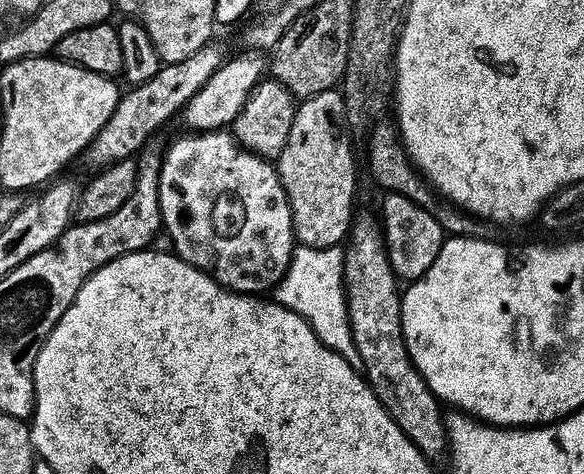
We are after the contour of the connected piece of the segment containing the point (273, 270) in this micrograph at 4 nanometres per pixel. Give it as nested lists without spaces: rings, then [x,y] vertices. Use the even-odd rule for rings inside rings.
[[[211,131],[207,134],[187,134],[177,144],[171,146],[168,157],[164,160],[164,169],[160,172],[160,186],[158,188],[158,204],[160,216],[164,219],[164,228],[172,235],[173,249],[180,259],[192,264],[195,268],[202,268],[207,276],[218,281],[229,292],[238,292],[242,296],[259,297],[268,294],[268,291],[279,289],[282,281],[292,267],[292,257],[298,241],[293,231],[293,201],[290,192],[284,186],[284,182],[275,163],[265,160],[261,156],[247,150],[232,134],[221,134],[219,131]]]

